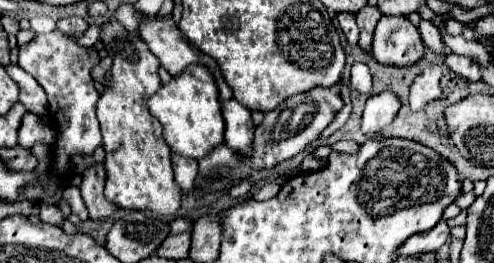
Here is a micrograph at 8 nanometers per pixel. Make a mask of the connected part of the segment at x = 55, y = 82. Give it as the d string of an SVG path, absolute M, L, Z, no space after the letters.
M58 30L48 34L38 34L30 44L20 46L18 66L26 70L30 76L34 76L48 96L50 120L54 120L58 134L52 172L56 174L60 184L66 184L66 180L70 178L70 156L92 154L102 144L102 134L96 118L96 102L100 94L90 76L92 68L98 62L100 58L94 50L78 46L72 38L66 38Z

